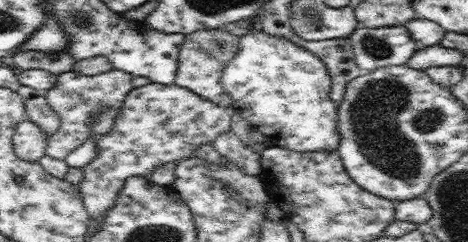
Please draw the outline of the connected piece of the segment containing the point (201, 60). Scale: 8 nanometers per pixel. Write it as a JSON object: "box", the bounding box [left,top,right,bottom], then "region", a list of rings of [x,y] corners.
{"box":[175,28,241,106],"region":[[[218,28],[200,30],[185,35],[184,44],[179,53],[175,84],[179,87],[186,87],[217,105],[231,106],[232,99],[220,81],[225,66],[239,52],[239,45],[241,45],[239,36]]]}

